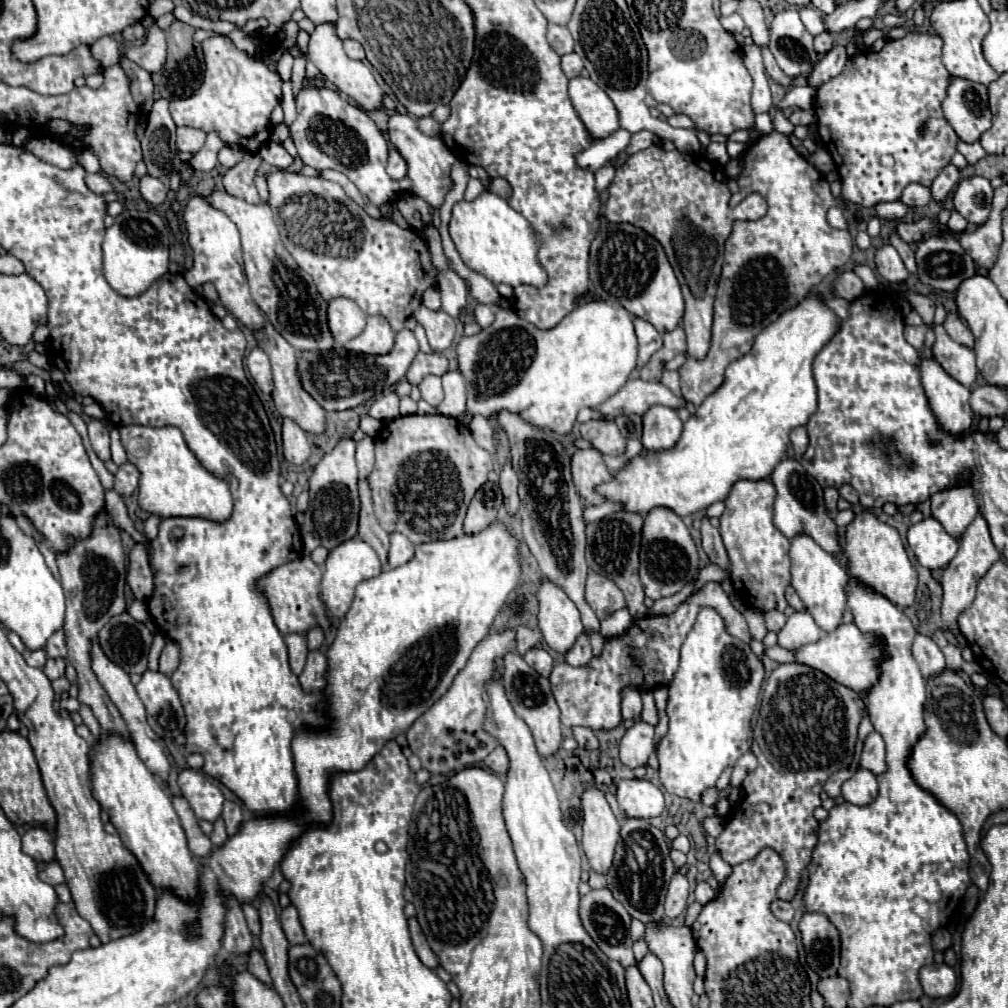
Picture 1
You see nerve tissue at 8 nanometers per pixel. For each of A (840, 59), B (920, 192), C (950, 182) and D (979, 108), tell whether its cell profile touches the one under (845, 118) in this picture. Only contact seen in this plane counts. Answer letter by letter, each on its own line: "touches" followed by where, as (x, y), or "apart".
A: touches (834, 76)
B: touches (913, 182)
C: touches (938, 174)
D: touches (943, 113)

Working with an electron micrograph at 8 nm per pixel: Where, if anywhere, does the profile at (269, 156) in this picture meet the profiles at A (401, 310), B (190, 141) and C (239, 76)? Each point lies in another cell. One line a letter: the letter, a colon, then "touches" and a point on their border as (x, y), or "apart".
A: touches (279, 169)
B: apart
C: touches (263, 144)

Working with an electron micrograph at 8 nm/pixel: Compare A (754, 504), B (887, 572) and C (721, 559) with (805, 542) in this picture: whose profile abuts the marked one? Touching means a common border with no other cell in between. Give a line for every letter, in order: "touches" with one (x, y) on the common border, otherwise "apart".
A: touches (790, 561)
B: touches (848, 572)
C: apart

